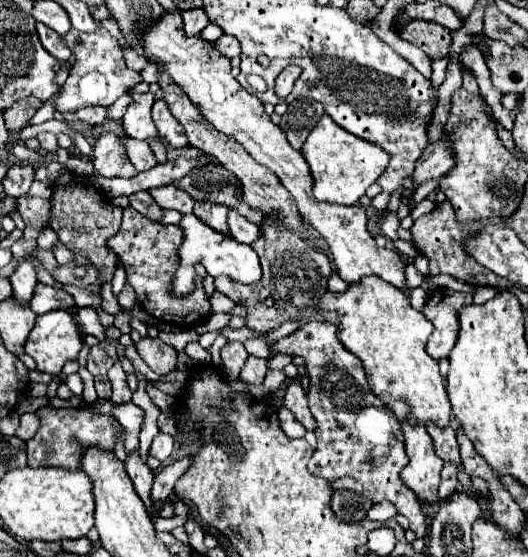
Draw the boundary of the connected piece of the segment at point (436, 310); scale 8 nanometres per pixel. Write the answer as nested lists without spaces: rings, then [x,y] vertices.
[[[438,287],[430,293],[422,313],[434,325],[434,331],[428,337],[430,339],[428,353],[432,359],[440,361],[450,355],[450,351],[454,349],[456,339],[458,339],[460,309],[470,303],[472,303],[470,293],[460,293],[460,291],[452,291],[452,289],[444,289],[444,287]]]

